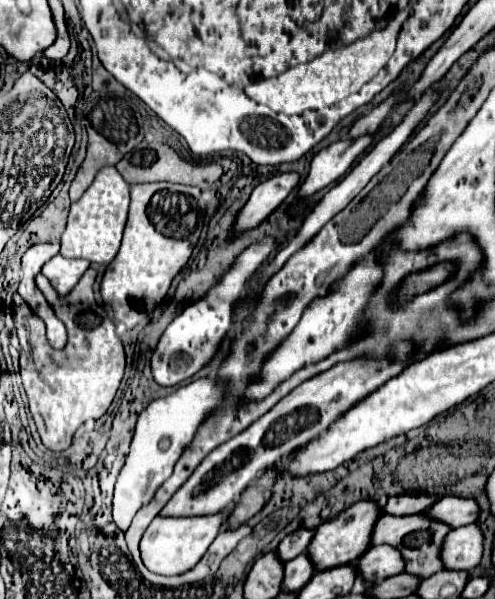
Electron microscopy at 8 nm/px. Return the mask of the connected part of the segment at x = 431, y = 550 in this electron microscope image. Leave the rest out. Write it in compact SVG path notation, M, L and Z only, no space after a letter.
M427 512L423 514L409 514L409 516L393 516L393 514L383 514L375 528L373 528L373 546L375 544L391 544L395 546L403 558L405 558L405 572L429 578L435 572L445 570L445 566L441 566L441 544L445 542L445 536L451 530L447 528L447 524L441 524L437 520L433 520Z

